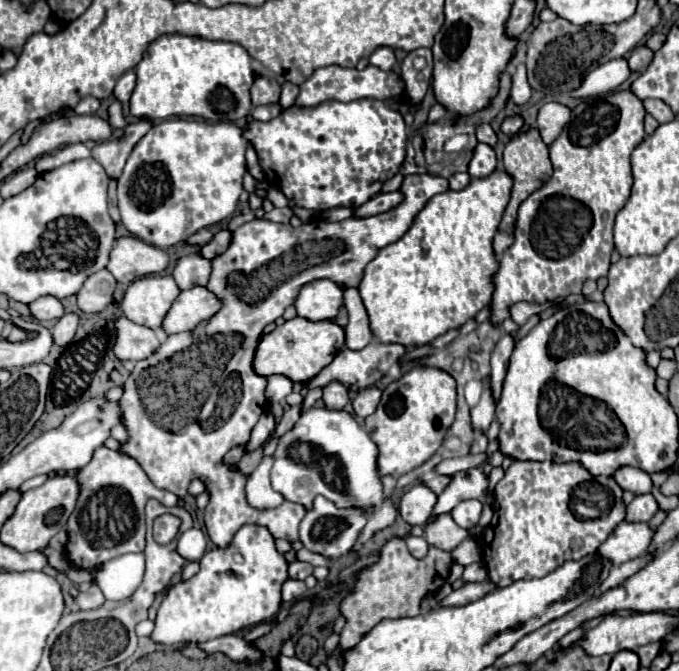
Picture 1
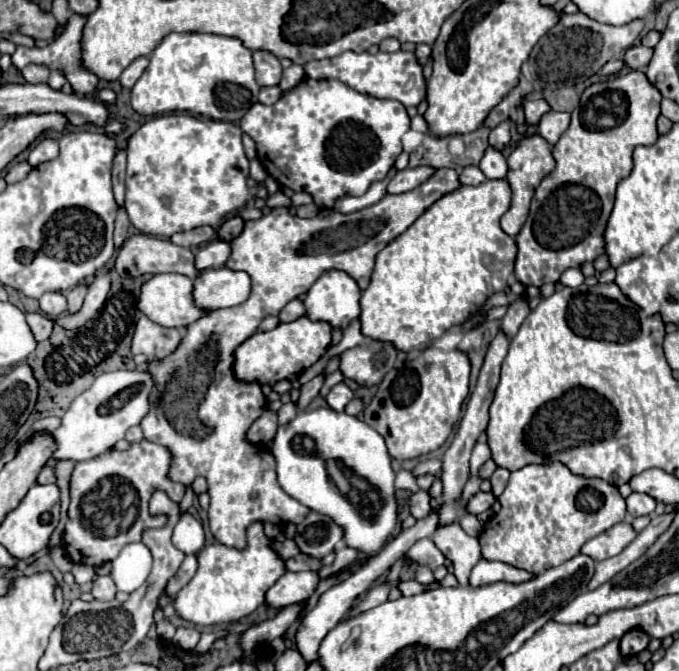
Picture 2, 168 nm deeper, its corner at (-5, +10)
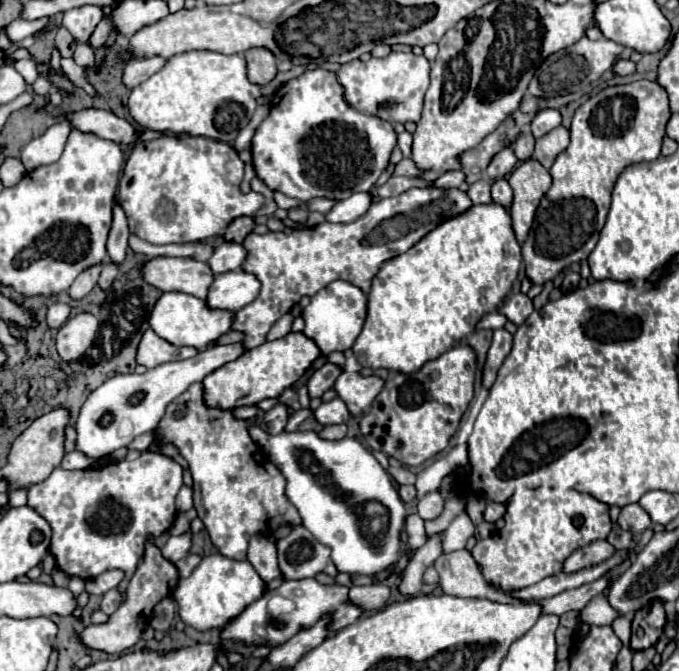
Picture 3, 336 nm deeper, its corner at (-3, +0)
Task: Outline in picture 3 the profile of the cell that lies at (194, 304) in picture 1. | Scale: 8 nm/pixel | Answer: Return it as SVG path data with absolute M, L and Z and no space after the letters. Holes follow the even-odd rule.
M244 270L216 274L206 296L206 304L208 308L214 310L238 312L258 296L258 290L260 290L258 278Z

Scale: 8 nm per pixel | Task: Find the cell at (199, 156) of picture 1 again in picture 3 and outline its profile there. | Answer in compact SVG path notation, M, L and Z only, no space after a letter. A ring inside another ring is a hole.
M162 134L156 140L138 142L134 146L118 184L118 200L128 216L130 232L138 238L150 244L200 242L222 234L238 216L254 216L254 212L262 206L262 194L242 194L242 180L244 162L230 144L206 136Z

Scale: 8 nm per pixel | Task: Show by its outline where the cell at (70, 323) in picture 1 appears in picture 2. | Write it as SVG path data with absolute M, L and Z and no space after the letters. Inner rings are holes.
M78 284L76 288L72 288L70 292L68 292L68 312L78 312L80 310L80 304L82 304L82 300L84 300L84 296L86 296L86 290L88 286L86 284Z

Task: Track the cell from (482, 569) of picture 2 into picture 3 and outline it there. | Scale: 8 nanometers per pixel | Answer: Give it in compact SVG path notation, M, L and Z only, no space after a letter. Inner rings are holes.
M622 550L618 554L614 554L610 560L598 564L598 566L592 566L592 568L584 568L584 570L578 570L574 574L566 574L566 572L560 572L556 576L550 576L550 578L544 578L542 582L536 582L534 586L528 586L526 590L510 590L508 594L516 600L544 600L544 598L552 598L556 594L562 594L566 590L572 590L572 588L578 588L582 584L588 584L588 582L594 582L598 580L602 574L606 574L610 568L614 568L616 564L622 562L622 558L626 556L628 550Z

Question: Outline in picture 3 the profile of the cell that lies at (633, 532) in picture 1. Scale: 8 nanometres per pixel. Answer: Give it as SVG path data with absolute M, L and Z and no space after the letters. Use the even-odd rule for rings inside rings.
M598 540L588 546L578 548L566 562L564 562L564 572L578 572L588 566L596 566L606 562L606 558L612 558L616 554L616 548L608 540Z

